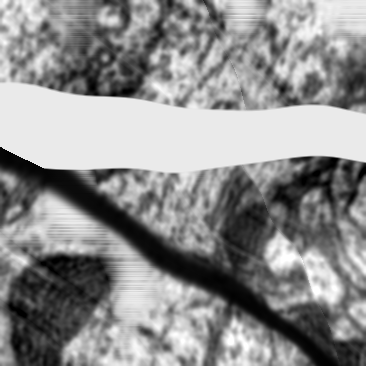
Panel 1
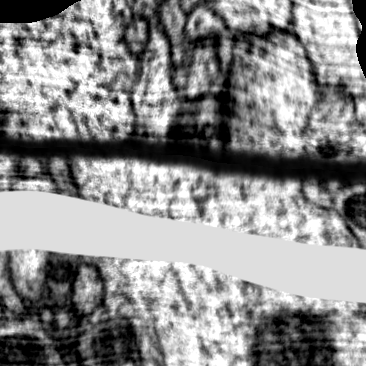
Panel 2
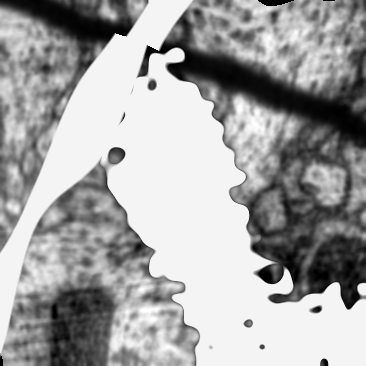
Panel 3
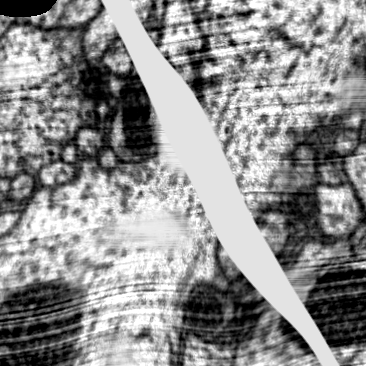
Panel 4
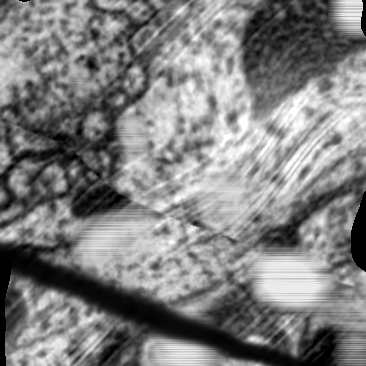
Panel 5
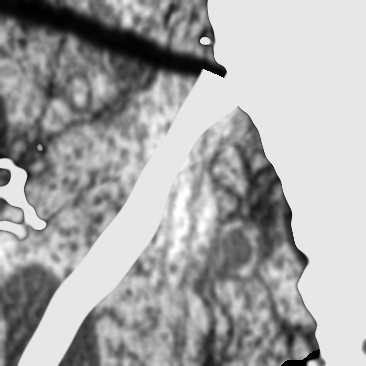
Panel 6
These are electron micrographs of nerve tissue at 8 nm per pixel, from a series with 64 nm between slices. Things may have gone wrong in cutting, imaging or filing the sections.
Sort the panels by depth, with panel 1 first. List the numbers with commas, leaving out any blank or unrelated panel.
1, 5, 4, 2, 3, 6

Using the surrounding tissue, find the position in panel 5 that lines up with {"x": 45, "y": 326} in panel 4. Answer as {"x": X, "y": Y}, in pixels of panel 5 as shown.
{"x": 287, "y": 54}

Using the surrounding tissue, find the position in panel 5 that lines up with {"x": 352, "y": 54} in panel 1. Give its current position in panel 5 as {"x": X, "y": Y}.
{"x": 96, "y": 356}

